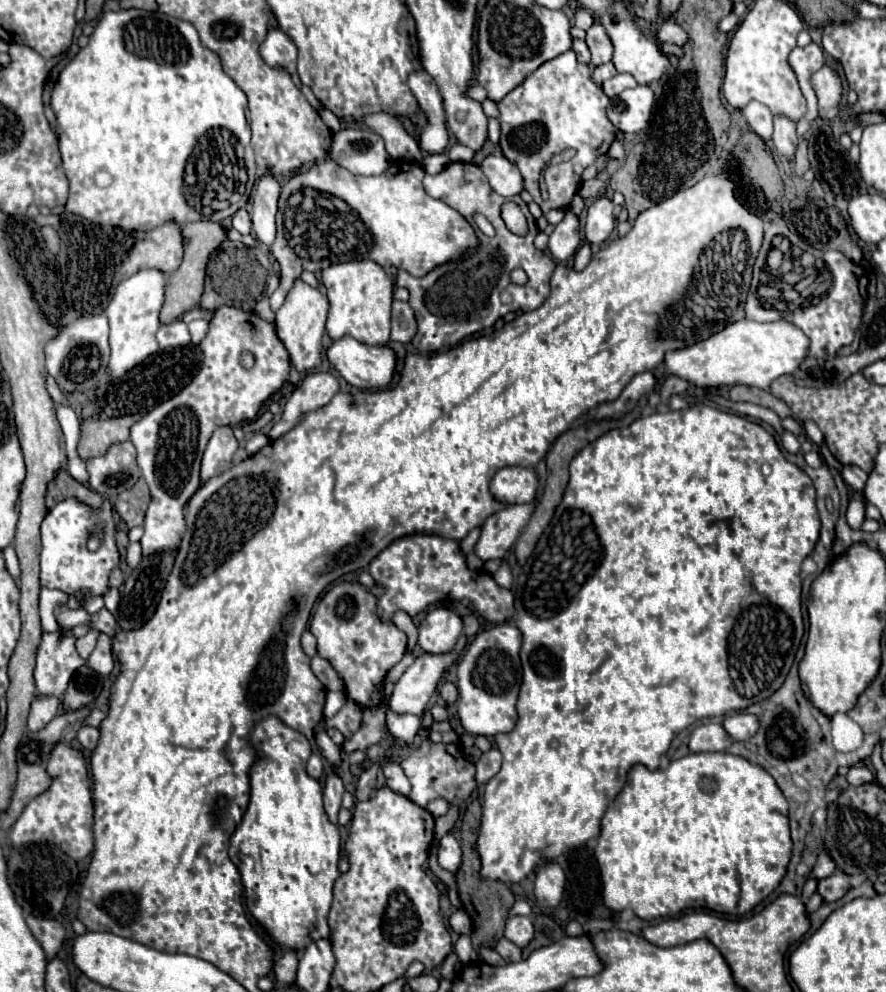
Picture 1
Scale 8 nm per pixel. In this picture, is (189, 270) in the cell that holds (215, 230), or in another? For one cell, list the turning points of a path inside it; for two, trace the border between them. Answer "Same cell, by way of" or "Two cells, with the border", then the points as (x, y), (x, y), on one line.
Same cell, by way of (202, 251)

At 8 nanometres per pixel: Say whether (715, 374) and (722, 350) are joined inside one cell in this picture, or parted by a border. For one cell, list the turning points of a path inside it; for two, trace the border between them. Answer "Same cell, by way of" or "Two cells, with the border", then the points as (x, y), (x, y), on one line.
Same cell, by way of (721, 362)

